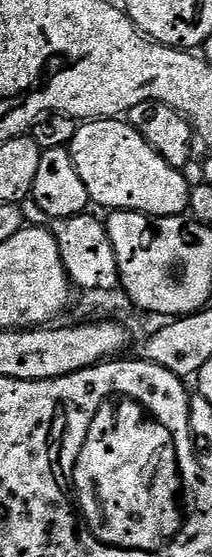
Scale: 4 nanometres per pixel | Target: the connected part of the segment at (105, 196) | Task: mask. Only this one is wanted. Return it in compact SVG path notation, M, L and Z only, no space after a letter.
M120 117L80 123L67 147L90 199L110 211L138 210L156 218L176 218L189 210L191 185L176 166L167 164L145 137Z

